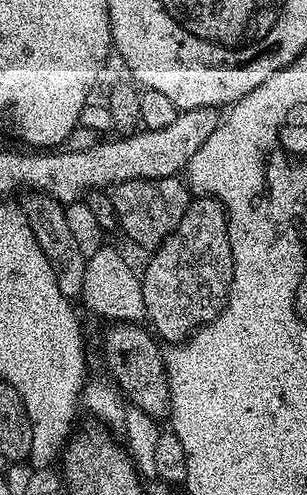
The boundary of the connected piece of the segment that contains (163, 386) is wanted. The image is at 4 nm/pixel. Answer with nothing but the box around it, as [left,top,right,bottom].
[104,323,170,419]

